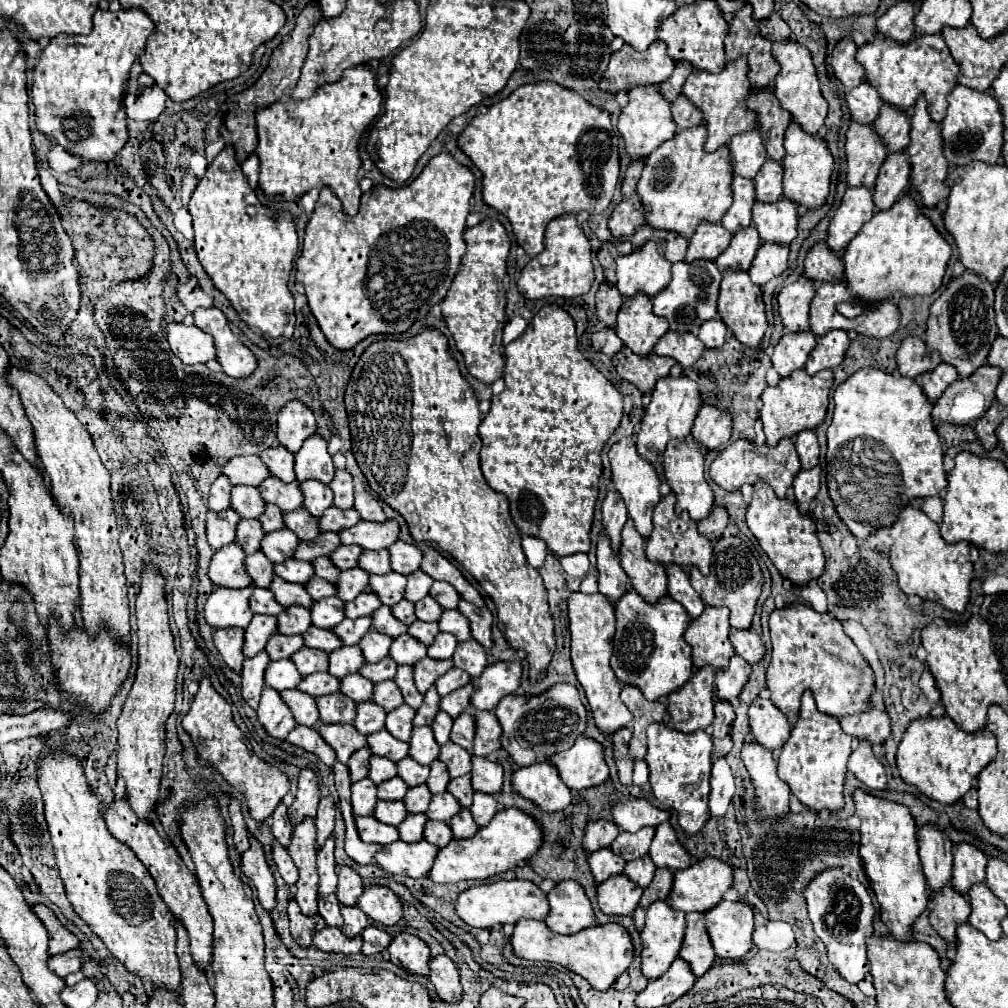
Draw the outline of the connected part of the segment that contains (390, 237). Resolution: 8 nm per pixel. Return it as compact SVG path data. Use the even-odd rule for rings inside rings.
M442 152L442 154L434 156L428 162L428 166L424 168L424 172L416 180L406 184L406 186L400 186L400 188L388 188L388 186L382 186L382 184L372 186L370 192L362 194L360 212L356 216L348 216L342 210L340 198L336 194L332 194L330 188L322 188L320 190L320 198L316 202L316 208L314 208L308 224L306 224L304 248L302 248L300 258L296 262L296 280L304 284L304 294L308 298L310 310L316 316L322 332L326 334L326 338L328 338L328 342L332 346L336 346L340 350L350 350L362 338L366 338L368 334L398 334L398 332L406 332L412 326L414 320L424 318L432 310L432 306L438 304L446 296L446 292L448 292L448 288L450 288L450 284L452 284L452 280L454 280L454 276L458 272L460 260L462 260L462 256L466 252L466 242L462 240L462 232L466 228L466 216L470 214L470 198L474 194L474 184L476 184L476 176L472 174L472 170L468 166L456 162L456 158L452 154Z

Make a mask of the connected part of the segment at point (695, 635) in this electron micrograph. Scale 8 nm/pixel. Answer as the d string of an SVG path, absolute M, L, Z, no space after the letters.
M706 606L704 612L690 622L684 638L692 646L692 660L696 668L704 664L710 664L716 670L728 666L728 660L734 654L728 632L728 608Z

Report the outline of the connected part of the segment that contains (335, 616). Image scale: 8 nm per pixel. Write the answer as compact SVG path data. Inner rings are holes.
M338 596L322 598L322 600L314 602L310 612L312 612L312 624L318 628L328 628L328 630L346 618L344 616L344 602Z

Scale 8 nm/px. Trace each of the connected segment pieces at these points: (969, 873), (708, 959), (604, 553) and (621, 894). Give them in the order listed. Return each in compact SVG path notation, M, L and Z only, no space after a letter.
M968 842L956 844L954 866L952 866L952 886L960 894L966 894L970 886L984 882L986 862L988 862L988 856L974 844L968 844Z
M702 912L686 914L686 934L680 948L680 958L690 962L692 972L696 976L702 976L716 960L716 952L712 948L712 942L708 940L708 930L704 924Z
M602 532L598 538L596 556L598 556L598 590L612 602L618 602L620 596L628 590L628 576L622 570L618 554L612 550L606 532Z
M624 874L610 876L606 882L598 884L598 906L604 914L620 914L632 916L638 908L642 896L642 888L632 884Z

